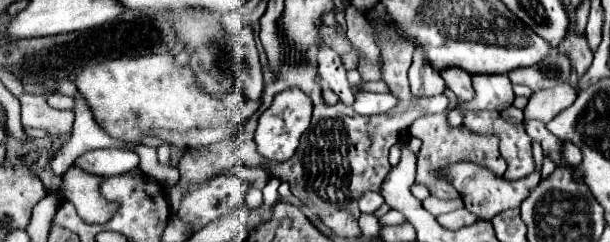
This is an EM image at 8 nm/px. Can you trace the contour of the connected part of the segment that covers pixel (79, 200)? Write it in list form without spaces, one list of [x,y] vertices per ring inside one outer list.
[[[72,165],[62,175],[60,195],[72,201],[74,207],[78,209],[78,215],[88,223],[104,223],[116,211],[116,205],[104,201],[102,195],[98,193],[100,181],[102,181],[100,177],[82,171],[78,165]]]

